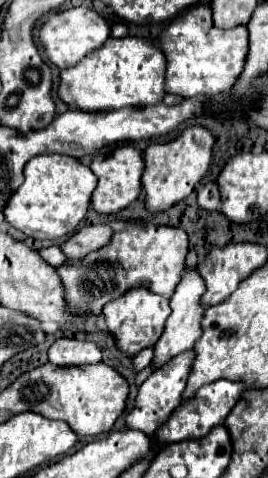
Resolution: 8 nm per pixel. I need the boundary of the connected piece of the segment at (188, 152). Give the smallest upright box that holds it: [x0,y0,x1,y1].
[142,126,212,212]

